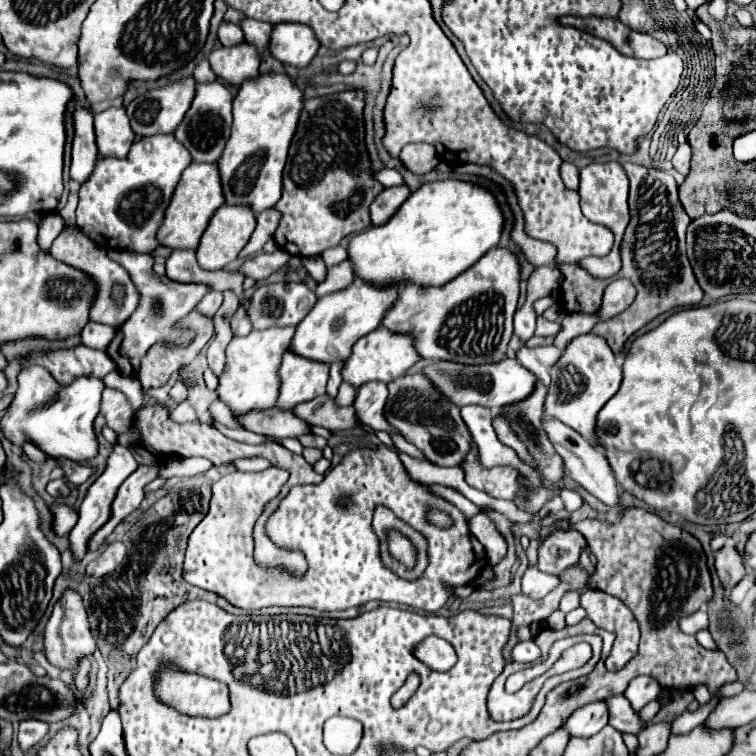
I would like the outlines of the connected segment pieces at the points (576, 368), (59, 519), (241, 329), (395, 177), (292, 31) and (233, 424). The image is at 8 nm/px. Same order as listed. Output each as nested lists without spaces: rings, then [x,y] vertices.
[[[582,334],[576,336],[562,352],[558,364],[550,368],[552,384],[544,402],[544,412],[558,418],[566,426],[574,428],[586,440],[594,444],[594,422],[598,410],[612,398],[612,392],[618,392],[622,382],[622,368],[616,364],[614,352],[602,336]]]
[[[52,504],[50,506],[52,512],[54,512],[54,530],[56,534],[68,534],[74,524],[78,522],[78,514],[74,512],[74,508],[70,506],[64,506],[64,504]]]
[[[242,308],[236,310],[236,314],[232,316],[232,332],[234,336],[246,336],[252,330],[250,320],[246,320],[246,312]]]
[[[394,168],[380,170],[380,172],[376,172],[374,176],[376,176],[376,180],[382,182],[384,186],[402,186],[402,184],[406,184],[404,176],[402,176],[398,170],[394,170]]]
[[[282,22],[274,26],[270,36],[270,52],[282,64],[306,68],[316,56],[320,42],[310,26],[298,22]]]
[[[214,400],[208,410],[210,410],[212,418],[218,420],[220,424],[224,424],[224,426],[228,426],[228,428],[240,428],[240,424],[234,420],[234,414],[232,414],[232,412],[228,410],[228,406],[224,406],[220,400]]]

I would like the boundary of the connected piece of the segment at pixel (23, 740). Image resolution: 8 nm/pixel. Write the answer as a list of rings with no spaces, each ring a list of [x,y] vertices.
[[[24,720],[24,722],[20,722],[18,742],[20,742],[20,746],[24,750],[28,750],[36,742],[40,742],[46,732],[48,732],[48,724],[46,722],[40,722],[40,720]]]

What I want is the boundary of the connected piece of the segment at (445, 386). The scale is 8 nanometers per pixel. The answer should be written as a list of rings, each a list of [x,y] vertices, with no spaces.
[[[506,358],[506,360],[502,360],[498,364],[490,364],[490,366],[462,366],[462,364],[454,364],[454,362],[428,362],[422,372],[456,406],[478,404],[478,406],[486,406],[490,410],[500,410],[506,404],[516,404],[516,402],[526,400],[526,396],[530,396],[530,392],[534,392],[534,386],[536,386],[536,376],[530,370],[522,368],[512,358]]]

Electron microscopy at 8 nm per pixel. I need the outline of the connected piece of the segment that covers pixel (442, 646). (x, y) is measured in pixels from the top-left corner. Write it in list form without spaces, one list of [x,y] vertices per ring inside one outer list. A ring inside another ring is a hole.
[[[430,636],[414,646],[414,656],[432,670],[450,670],[456,662],[454,648],[446,640],[436,636]]]

